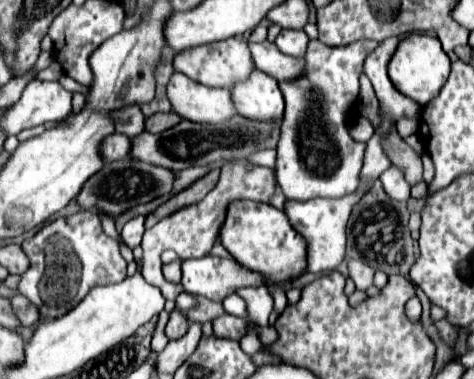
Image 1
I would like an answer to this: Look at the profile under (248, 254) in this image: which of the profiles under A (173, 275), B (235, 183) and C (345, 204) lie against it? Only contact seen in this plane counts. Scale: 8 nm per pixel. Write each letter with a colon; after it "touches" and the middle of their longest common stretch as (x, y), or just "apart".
A: apart
B: touches (229, 207)
C: touches (300, 235)

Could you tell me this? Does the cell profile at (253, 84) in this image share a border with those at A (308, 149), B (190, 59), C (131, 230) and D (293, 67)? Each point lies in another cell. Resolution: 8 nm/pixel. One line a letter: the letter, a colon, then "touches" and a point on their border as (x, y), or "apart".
A: touches (284, 102)
B: touches (243, 81)
C: apart
D: touches (266, 73)

